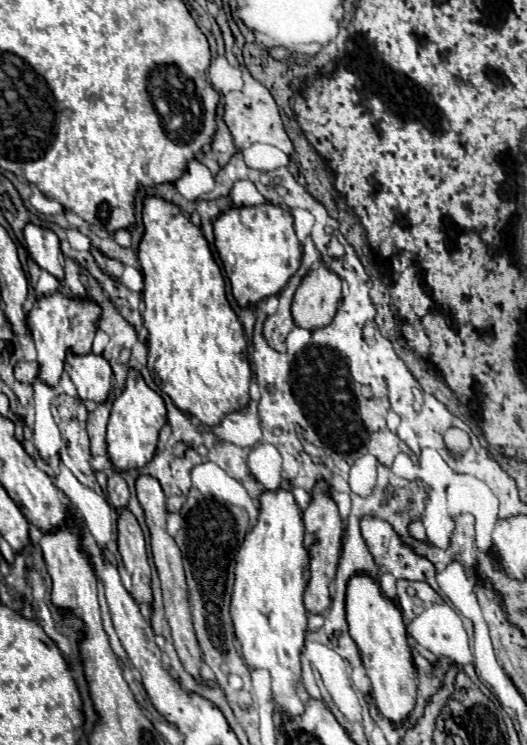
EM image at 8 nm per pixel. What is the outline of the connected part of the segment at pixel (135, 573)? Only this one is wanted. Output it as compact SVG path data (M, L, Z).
M120 509L118 513L118 553L132 577L132 597L150 605L152 589L144 533L128 509Z

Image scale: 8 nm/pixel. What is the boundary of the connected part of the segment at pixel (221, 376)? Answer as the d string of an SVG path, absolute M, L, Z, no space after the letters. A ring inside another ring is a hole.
M146 195L142 201L144 235L138 245L138 261L144 275L144 325L148 329L148 371L158 389L174 401L178 409L198 417L204 425L218 425L220 419L250 403L250 361L244 327L226 299L222 271L216 265L202 229L194 225L178 205Z

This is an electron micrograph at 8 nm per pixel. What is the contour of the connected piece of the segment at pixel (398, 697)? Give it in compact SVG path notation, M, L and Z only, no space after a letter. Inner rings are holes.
M354 573L346 591L346 621L372 681L372 697L380 713L394 723L402 723L416 703L418 673L406 641L406 625L398 601L384 595L378 581L368 573Z

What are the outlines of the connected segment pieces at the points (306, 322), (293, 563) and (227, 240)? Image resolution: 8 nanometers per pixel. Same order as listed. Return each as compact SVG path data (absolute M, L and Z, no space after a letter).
M324 263L318 269L308 271L292 301L294 323L308 327L310 331L328 325L336 313L338 299L342 297L340 287L340 277Z
M278 487L260 495L258 523L246 533L234 569L232 623L242 643L248 667L260 667L272 675L274 703L282 715L300 715L304 699L298 693L300 649L306 637L304 587L310 579L308 551L304 547L304 519L290 487Z
M264 203L228 207L214 223L216 251L224 263L224 271L232 285L234 299L246 307L260 299L280 293L288 279L298 271L302 259L302 245L294 233L294 217L290 211Z

